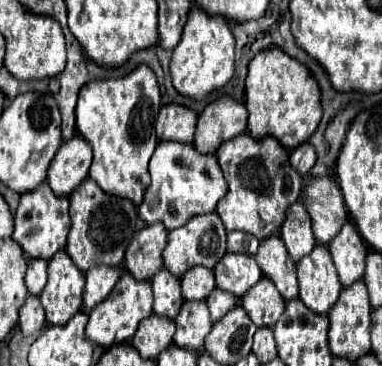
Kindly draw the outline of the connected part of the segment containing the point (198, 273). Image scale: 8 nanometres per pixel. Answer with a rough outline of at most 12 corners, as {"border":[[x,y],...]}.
{"border":[[195,266],[181,276],[185,300],[205,300],[215,288],[213,270]]}

